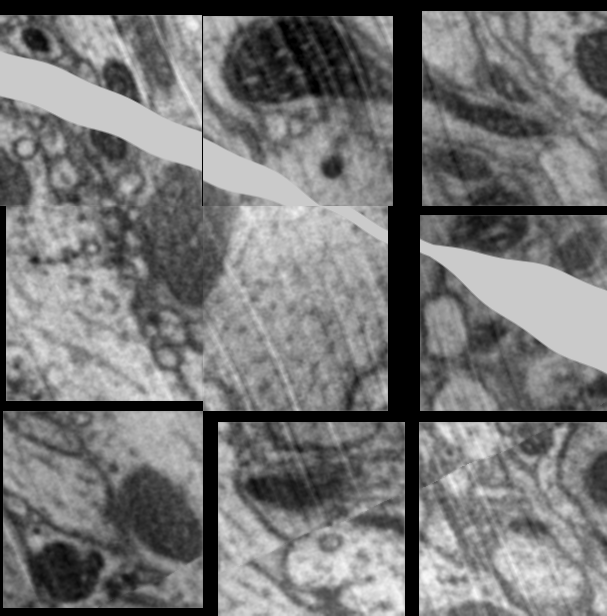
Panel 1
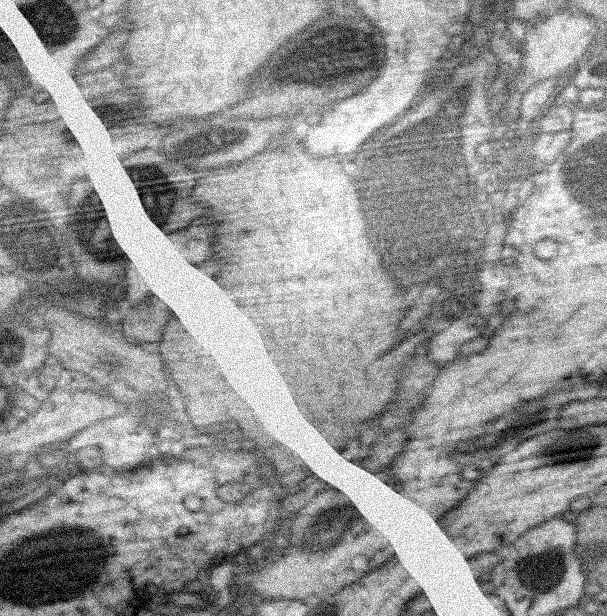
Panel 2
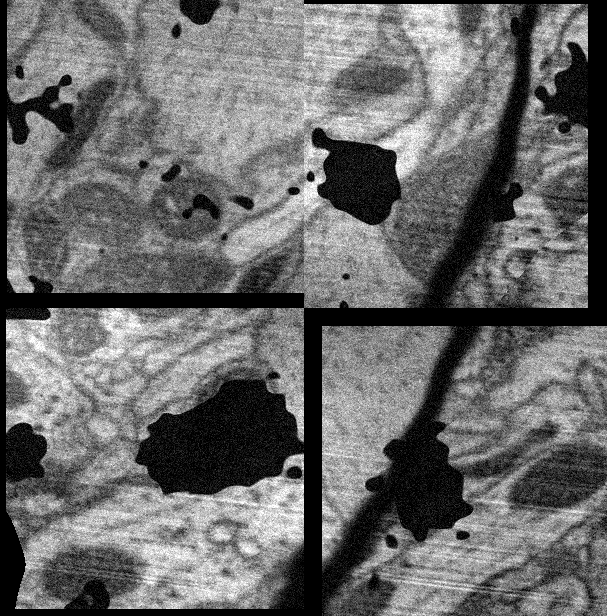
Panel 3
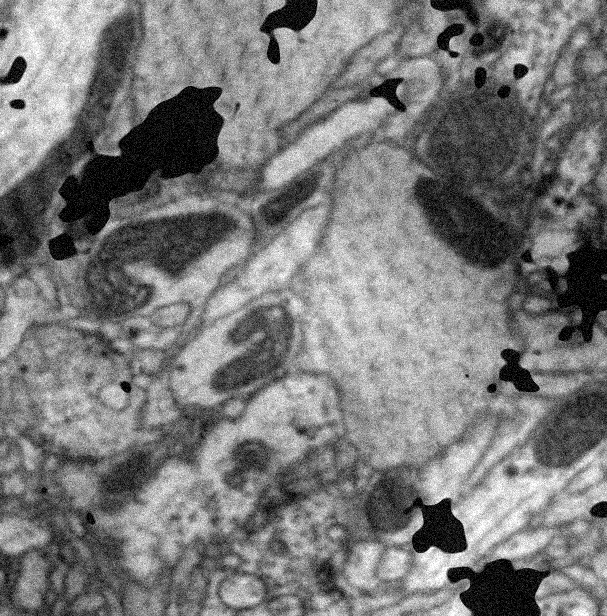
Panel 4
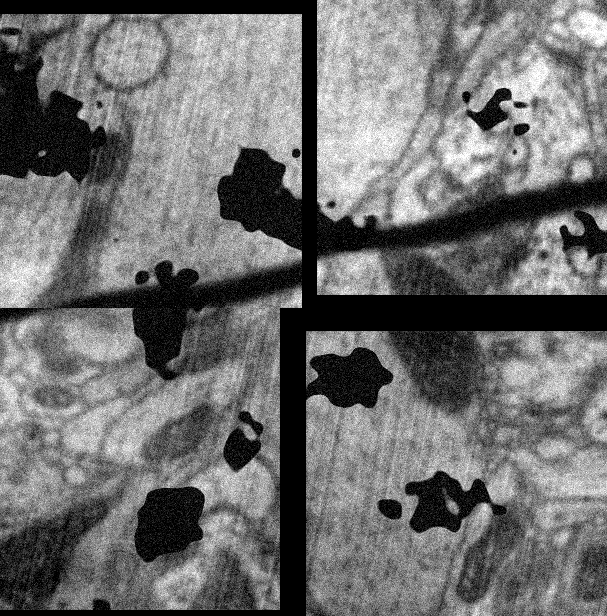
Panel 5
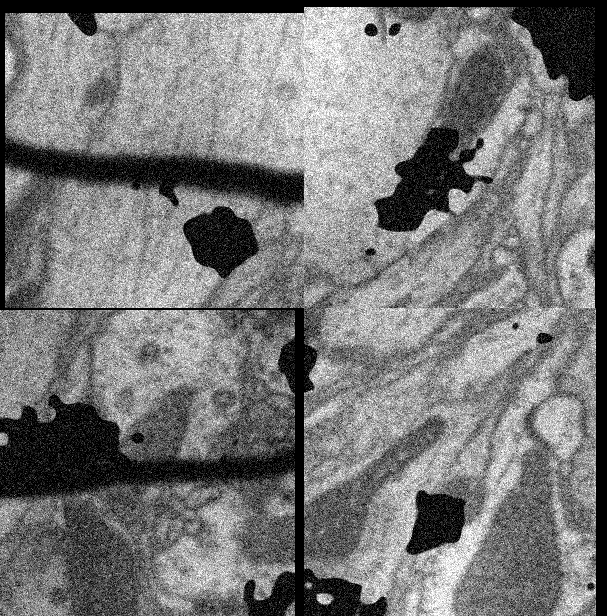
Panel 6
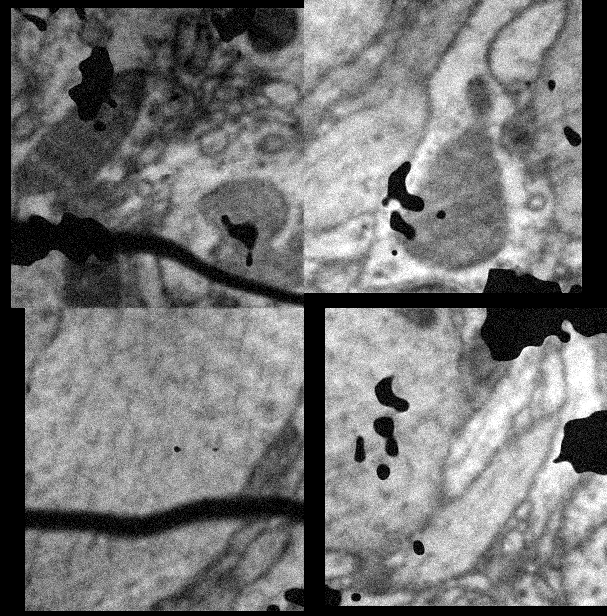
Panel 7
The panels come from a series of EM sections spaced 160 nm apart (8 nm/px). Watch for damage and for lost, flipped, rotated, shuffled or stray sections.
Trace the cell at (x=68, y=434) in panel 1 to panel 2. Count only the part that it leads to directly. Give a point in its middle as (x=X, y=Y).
(x=606, y=409)

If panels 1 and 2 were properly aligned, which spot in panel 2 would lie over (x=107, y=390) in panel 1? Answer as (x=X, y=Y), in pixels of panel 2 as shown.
(x=526, y=374)

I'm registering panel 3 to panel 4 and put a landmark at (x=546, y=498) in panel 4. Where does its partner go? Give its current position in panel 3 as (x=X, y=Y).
(x=515, y=556)

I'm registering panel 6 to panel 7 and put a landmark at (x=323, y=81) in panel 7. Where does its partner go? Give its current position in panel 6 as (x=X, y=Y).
(x=377, y=440)

